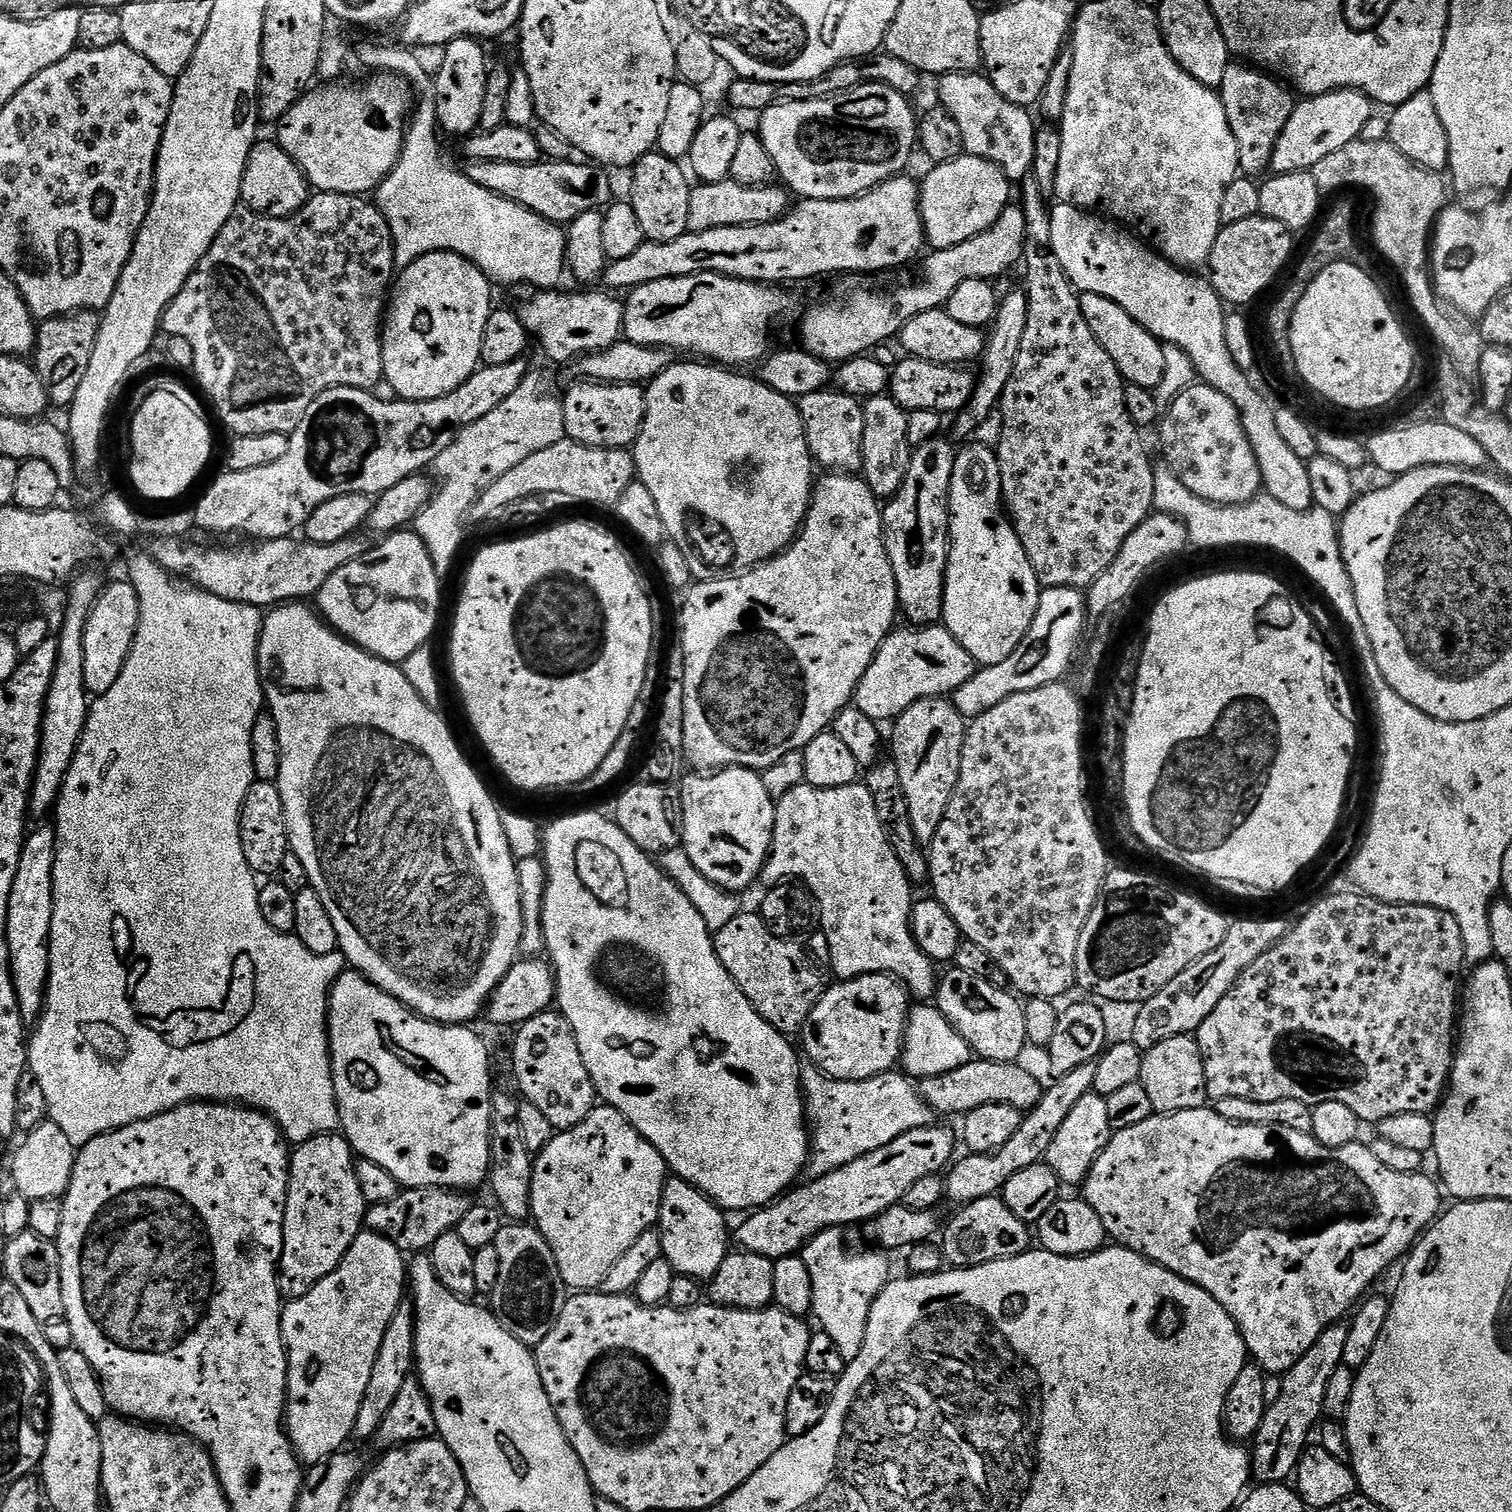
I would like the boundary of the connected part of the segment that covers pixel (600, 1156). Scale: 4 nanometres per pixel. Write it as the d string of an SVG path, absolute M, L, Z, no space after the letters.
M597 1106L578 1126L557 1131L532 1165L531 1219L546 1242L550 1242L567 1288L576 1292L599 1289L606 1274L610 1274L610 1266L614 1266L642 1234L657 1227L664 1183L668 1179L670 1169L662 1154L658 1154L618 1110Z

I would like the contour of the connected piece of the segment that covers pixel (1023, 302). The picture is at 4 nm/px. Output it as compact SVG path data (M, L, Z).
M1016 286L1008 293L1001 295L998 300L996 316L990 325L984 342L984 354L982 365L984 369L976 376L976 385L972 396L968 399L968 405L961 408L956 420L956 432L960 436L971 437L976 427L986 418L1000 403L1000 395L1006 390L1006 382L1010 382L1010 374L1014 374L1014 362L1018 362L1018 346L1022 346L1022 334L1026 330L1026 313L1030 311L1028 295L1023 287Z

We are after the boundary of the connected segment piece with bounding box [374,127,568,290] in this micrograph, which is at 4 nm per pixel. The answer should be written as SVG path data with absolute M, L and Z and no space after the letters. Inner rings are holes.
M427 127L416 128L414 134L408 132L400 160L374 193L374 203L390 226L397 269L406 269L415 260L431 252L453 252L465 256L471 264L475 264L493 285L529 284L529 289L532 290L559 289L560 279L566 276L568 241L565 229L559 224L544 220L518 202L507 200L478 186L463 171L455 172L454 169L447 168L440 157L440 144L436 138L437 130Z

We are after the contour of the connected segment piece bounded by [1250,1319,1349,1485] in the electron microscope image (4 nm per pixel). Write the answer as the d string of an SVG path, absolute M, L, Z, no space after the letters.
M1335 1320L1329 1328L1318 1334L1318 1342L1298 1358L1298 1362L1283 1373L1280 1393L1269 1403L1264 1411L1262 1426L1250 1444L1252 1458L1251 1479L1257 1485L1282 1484L1295 1473L1304 1449L1309 1447L1308 1435L1321 1423L1324 1416L1326 1386L1330 1386L1330 1374L1343 1365L1342 1350L1346 1346L1349 1321Z

